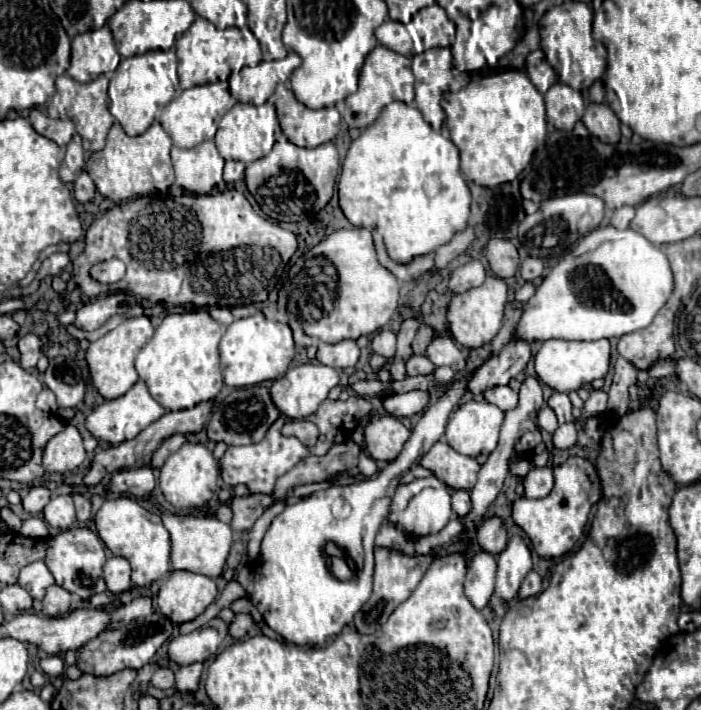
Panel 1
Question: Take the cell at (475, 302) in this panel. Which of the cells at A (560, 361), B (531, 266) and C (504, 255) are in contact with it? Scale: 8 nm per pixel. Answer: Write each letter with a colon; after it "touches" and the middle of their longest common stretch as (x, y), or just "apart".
A: apart
B: apart
C: touches (498, 277)

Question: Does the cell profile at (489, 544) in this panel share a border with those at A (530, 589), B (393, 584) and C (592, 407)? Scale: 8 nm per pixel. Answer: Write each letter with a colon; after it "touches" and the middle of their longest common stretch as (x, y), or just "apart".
A: apart
B: apart
C: apart

